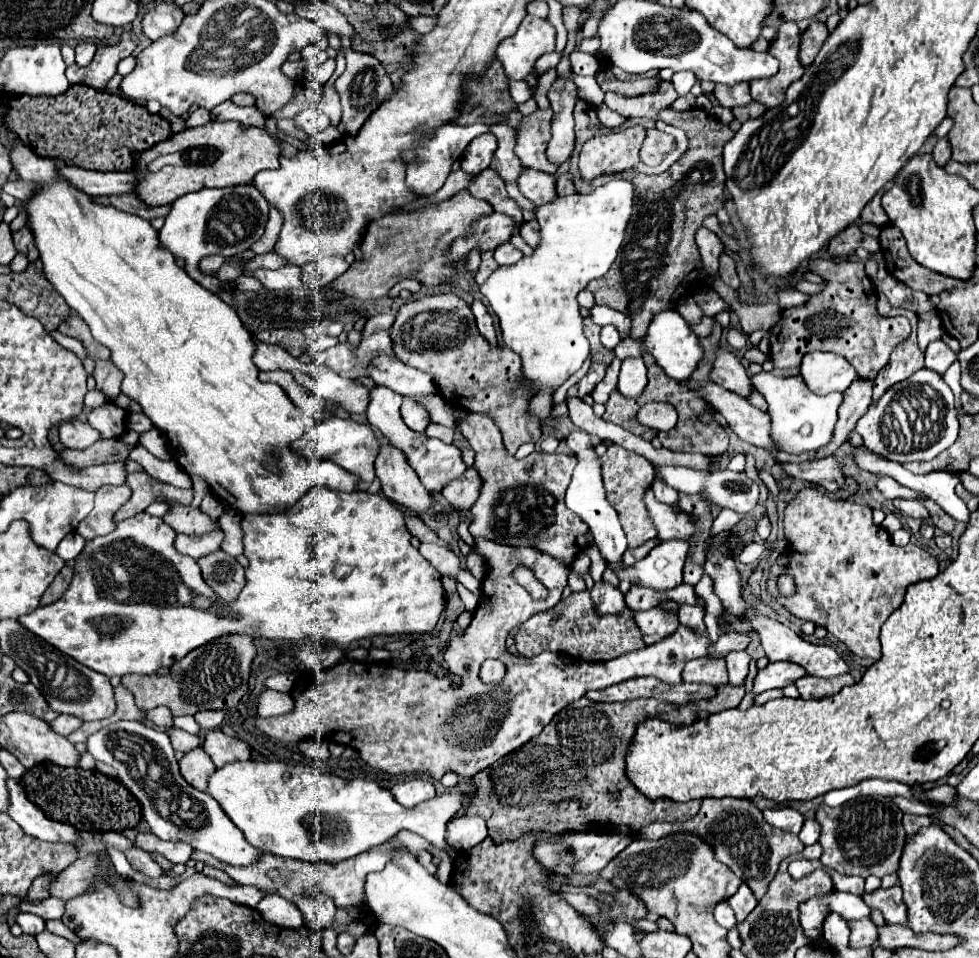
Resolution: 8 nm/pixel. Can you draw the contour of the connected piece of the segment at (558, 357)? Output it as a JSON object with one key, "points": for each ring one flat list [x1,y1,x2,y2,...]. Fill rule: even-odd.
{"points":[[613,179,603,187,597,187,589,195,567,195,557,197,553,203,537,209,537,221,541,225,541,243,531,257,523,257,511,267,499,267,489,275,489,279,479,287,491,309,499,317,503,343,513,349,523,363,523,375,527,381,517,385,513,393,543,391,549,387,559,387,565,383,589,357,589,341,583,335,583,315,577,303,577,295,587,287,589,281,603,277,613,265,627,225,634,215,635,185,629,179]]}

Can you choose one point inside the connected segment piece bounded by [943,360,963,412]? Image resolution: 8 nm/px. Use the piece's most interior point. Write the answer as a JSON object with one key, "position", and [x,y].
{"position":[952,376]}

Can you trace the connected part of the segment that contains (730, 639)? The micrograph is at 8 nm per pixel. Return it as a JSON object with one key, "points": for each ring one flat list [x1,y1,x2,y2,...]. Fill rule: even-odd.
{"points":[[724,611,724,616,730,618,733,624,733,631,725,635,721,635,721,639,711,645,711,651,709,651,709,657,725,657,729,651,741,651,741,649,747,649,751,637,751,627,743,623,738,617,731,616,728,612]]}

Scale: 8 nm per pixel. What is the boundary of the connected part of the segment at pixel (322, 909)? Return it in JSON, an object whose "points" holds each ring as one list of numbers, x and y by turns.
{"points":[[301,897,301,901,295,901,299,911,303,913,303,925,315,933,323,933,325,929,333,927,335,933,343,933,347,925,339,925,335,921,335,905,329,901,329,897,319,897,319,899,307,899]]}

